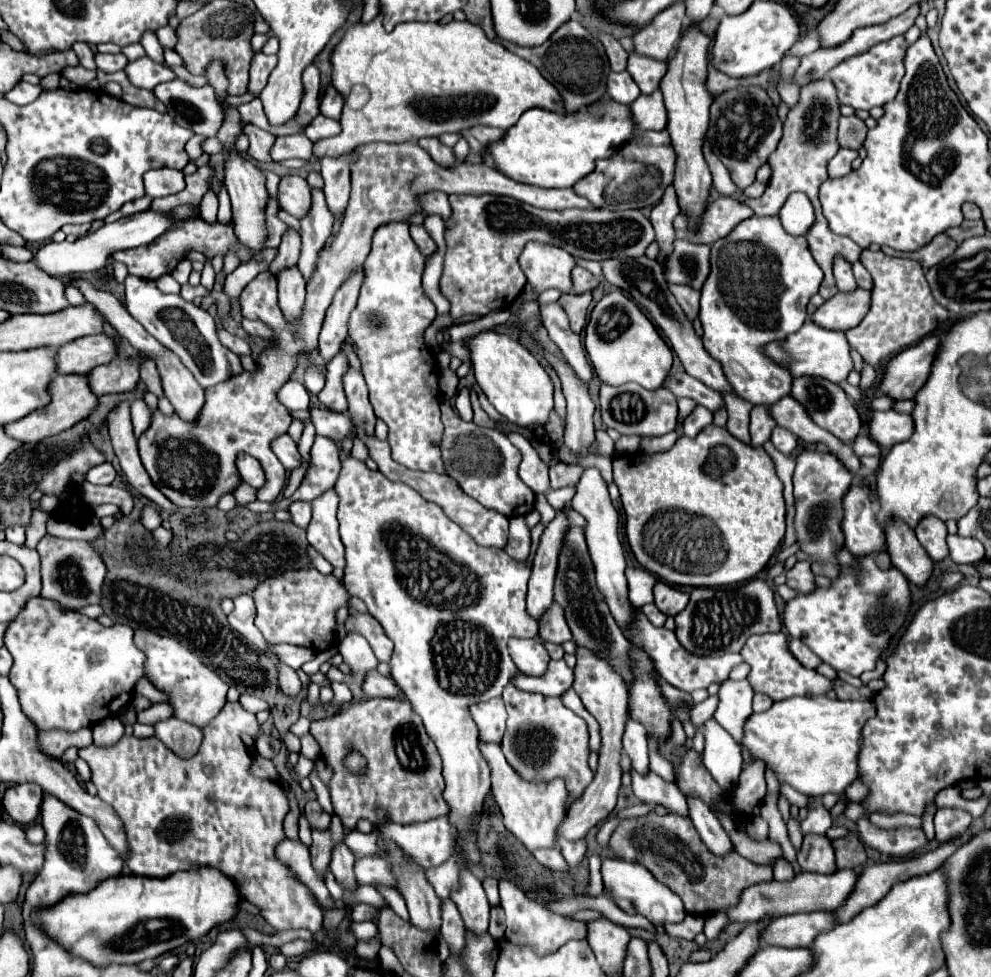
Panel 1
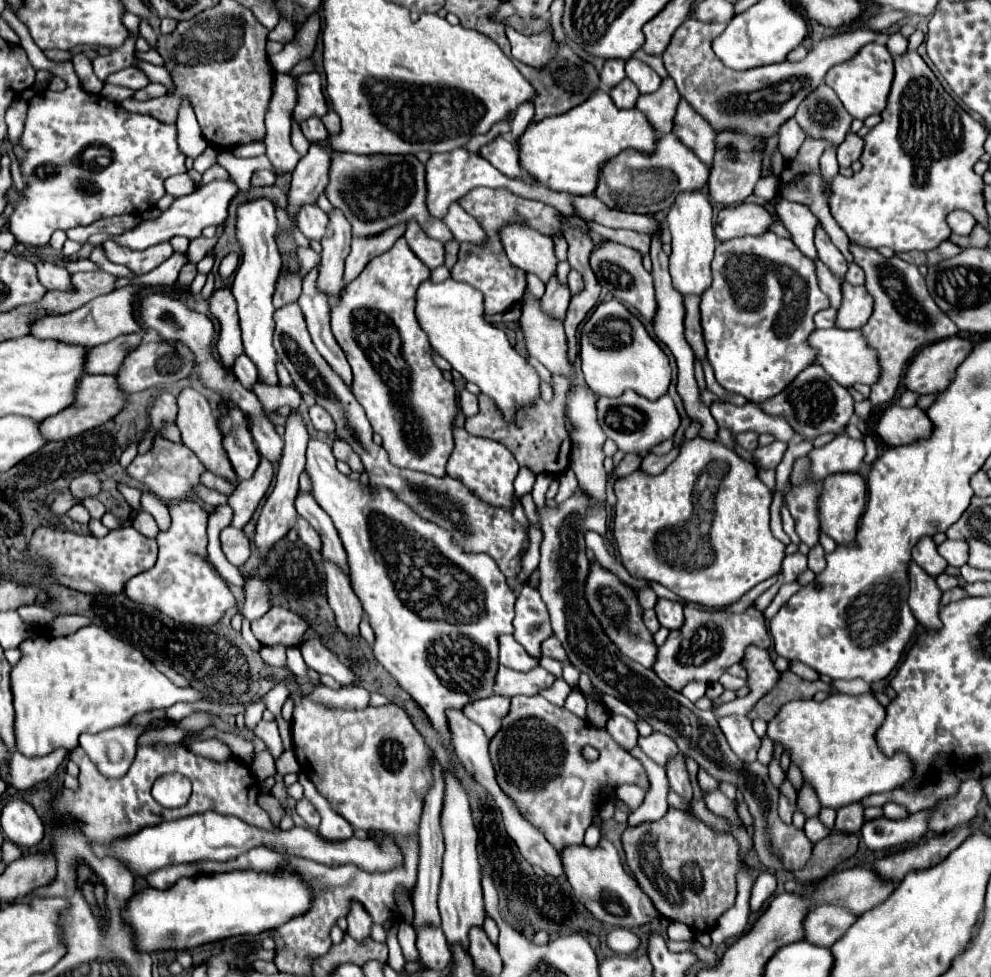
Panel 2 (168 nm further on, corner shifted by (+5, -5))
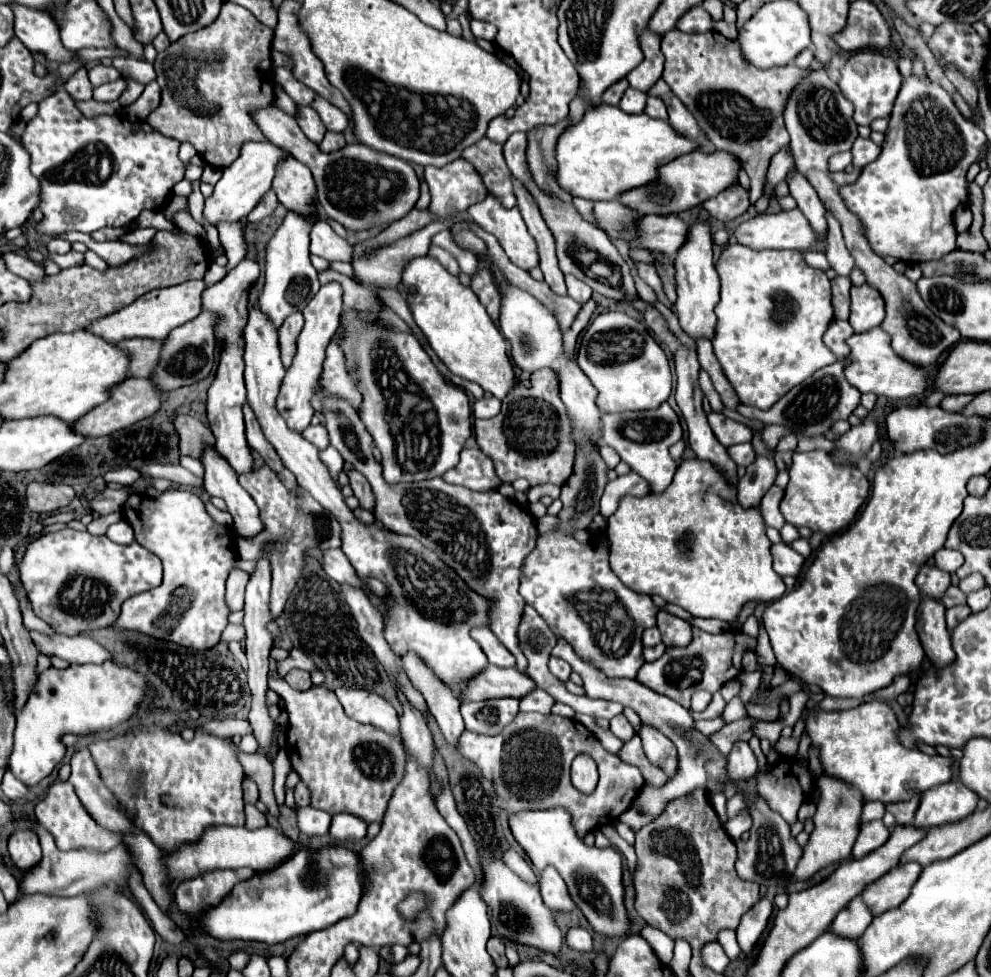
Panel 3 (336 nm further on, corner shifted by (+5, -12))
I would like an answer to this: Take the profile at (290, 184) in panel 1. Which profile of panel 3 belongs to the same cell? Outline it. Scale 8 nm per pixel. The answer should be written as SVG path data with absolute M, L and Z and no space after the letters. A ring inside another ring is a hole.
M318 220L310 232L310 252L332 260L352 260L352 246L340 238L324 220Z

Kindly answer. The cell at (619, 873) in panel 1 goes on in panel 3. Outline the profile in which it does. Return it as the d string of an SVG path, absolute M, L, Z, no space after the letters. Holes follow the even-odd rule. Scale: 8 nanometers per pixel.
M562 808L554 810L532 810L524 814L510 816L510 828L518 844L526 850L530 860L538 870L548 864L558 870L564 878L568 892L576 906L582 910L590 926L604 936L624 936L628 934L632 922L624 906L624 882L622 882L622 854L612 846L608 848L588 848L582 838L576 836L570 814Z

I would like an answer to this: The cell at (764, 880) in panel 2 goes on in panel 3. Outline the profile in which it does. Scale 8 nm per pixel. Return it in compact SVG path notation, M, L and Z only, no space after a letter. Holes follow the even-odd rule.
M760 898L756 902L756 906L752 906L740 920L740 926L736 928L738 934L738 944L744 952L750 952L752 946L758 942L758 938L762 936L768 918L772 914L772 902L766 898Z

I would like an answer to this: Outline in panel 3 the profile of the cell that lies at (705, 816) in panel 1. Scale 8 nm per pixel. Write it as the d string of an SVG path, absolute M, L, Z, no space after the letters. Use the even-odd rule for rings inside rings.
M644 724L640 728L640 738L642 738L644 752L646 752L648 760L654 766L662 768L668 778L676 776L676 772L678 772L678 752L674 750L672 742L664 734L658 734L658 730L654 730L652 726L644 726Z

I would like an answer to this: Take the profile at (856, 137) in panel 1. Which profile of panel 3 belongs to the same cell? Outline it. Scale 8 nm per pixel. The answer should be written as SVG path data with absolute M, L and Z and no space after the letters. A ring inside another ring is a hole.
M824 204L824 208L826 208L826 220L828 220L828 250L826 250L826 258L828 258L830 266L836 270L836 274L850 276L850 270L854 268L854 258L850 256L850 252L844 246L840 222L834 218L834 214L830 212L830 208L826 204Z

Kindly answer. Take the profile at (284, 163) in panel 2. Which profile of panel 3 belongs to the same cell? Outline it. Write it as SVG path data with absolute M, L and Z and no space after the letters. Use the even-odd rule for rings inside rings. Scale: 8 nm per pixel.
M294 156L284 158L276 166L276 176L272 188L278 202L288 210L304 216L312 216L316 210L316 186L308 166L298 162Z

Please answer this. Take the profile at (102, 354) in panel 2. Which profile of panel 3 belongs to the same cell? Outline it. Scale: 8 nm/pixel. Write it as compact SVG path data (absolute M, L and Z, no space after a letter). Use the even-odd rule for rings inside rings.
M132 338L122 340L120 350L126 350L130 358L130 378L148 378L158 362L158 350L162 348L162 340L150 340L150 338Z

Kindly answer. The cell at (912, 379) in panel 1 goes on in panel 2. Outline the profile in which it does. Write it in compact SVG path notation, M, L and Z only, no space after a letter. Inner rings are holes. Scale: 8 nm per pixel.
M948 337L920 349L906 369L906 387L918 395L944 391L944 387L954 381L958 365L970 351L972 343L962 337Z

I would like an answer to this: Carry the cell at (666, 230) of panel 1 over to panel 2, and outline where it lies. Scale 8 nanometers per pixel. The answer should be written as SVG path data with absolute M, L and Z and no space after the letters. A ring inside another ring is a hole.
M658 235L652 239L652 249L650 249L650 257L652 257L652 277L654 277L654 287L656 287L656 315L654 315L654 333L656 337L672 351L676 365L678 365L678 383L676 383L676 391L682 397L684 409L688 413L688 417L696 423L700 423L700 437L702 439L716 439L718 435L718 425L714 423L714 417L710 415L710 409L700 401L700 391L694 379L694 351L688 345L686 337L684 337L684 317L686 317L686 309L684 309L684 301L682 295L674 289L672 285L672 277L668 273L668 255L662 251L662 243L658 239Z

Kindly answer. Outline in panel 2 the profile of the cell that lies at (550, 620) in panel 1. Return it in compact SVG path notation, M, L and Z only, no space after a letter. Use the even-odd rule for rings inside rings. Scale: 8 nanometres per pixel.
M550 637L550 639L546 639L542 643L542 655L558 659L558 661L566 661L566 651L562 649L562 645L560 645L560 641L556 637Z

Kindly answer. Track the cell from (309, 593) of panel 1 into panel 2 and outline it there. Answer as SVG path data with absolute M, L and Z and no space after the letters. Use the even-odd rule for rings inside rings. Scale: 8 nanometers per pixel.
M272 607L264 617L252 621L252 633L262 645L300 645L306 629L304 619L284 607Z

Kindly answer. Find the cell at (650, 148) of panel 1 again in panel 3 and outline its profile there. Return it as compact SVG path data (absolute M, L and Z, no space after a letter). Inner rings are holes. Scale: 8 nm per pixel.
M694 150L662 166L658 170L658 180L654 180L652 184L622 192L618 196L618 202L628 206L630 210L636 210L638 214L658 214L658 216L680 214L702 204L706 198L712 198L714 194L726 190L726 186L730 186L738 178L738 166L740 166L738 158L728 152L706 154L702 150Z

